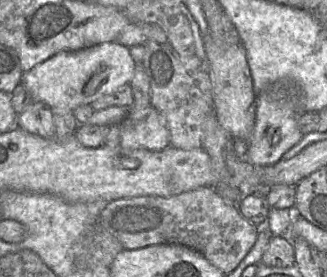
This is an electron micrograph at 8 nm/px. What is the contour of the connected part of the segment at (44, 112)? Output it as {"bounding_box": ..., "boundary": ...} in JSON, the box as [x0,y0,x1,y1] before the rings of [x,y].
{"bounding_box":[16,101,54,138],"boundary":[[[31,101],[16,115],[16,126],[43,138],[54,137],[52,110],[43,102]]]}

